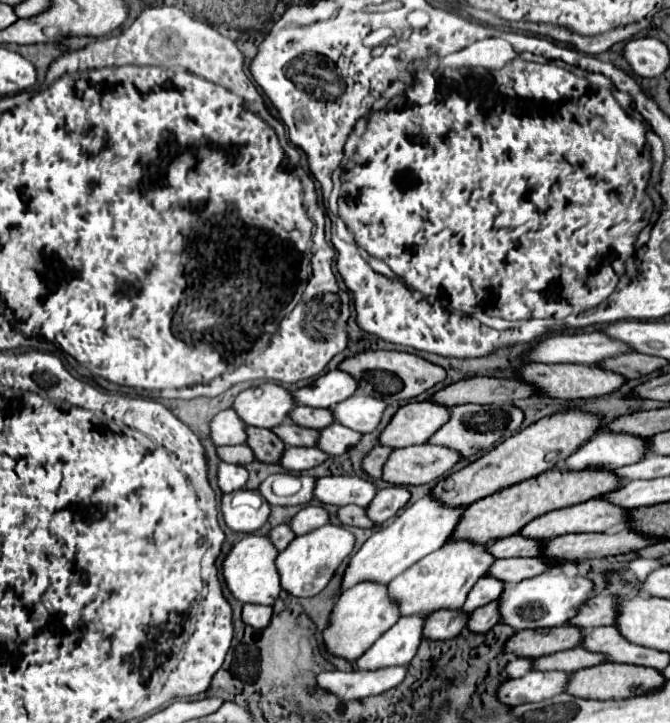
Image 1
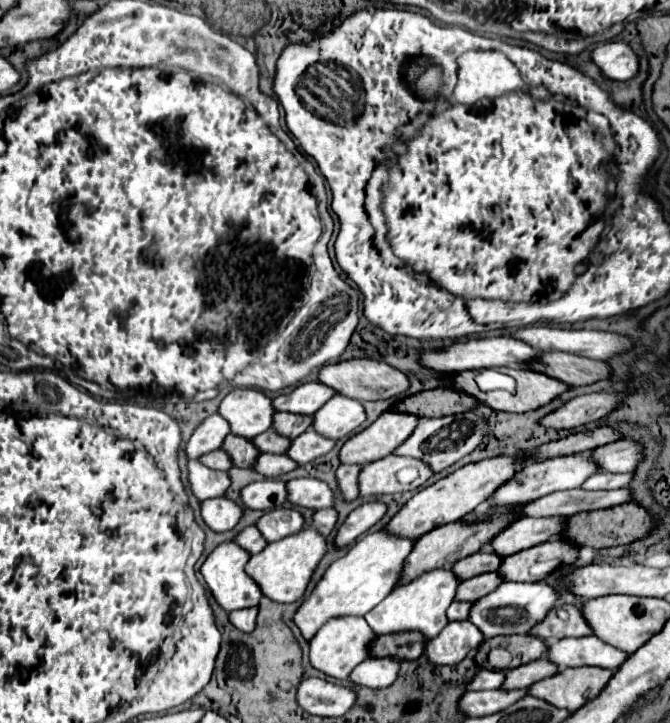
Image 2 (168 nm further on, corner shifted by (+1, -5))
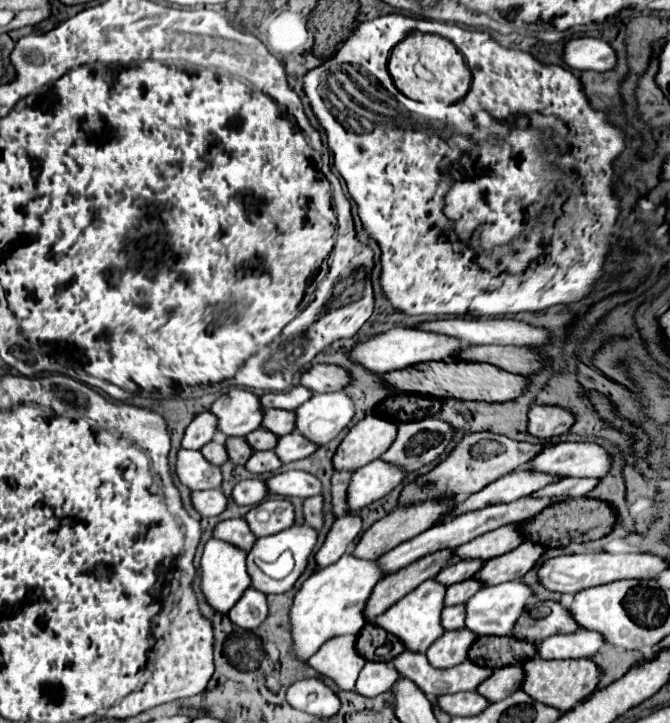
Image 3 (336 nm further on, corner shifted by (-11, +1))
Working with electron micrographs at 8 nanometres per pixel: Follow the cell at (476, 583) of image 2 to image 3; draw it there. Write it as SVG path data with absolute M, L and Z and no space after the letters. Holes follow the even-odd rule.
M470 578L470 580L464 580L464 582L452 584L452 586L448 586L444 604L446 604L446 606L466 604L466 602L474 596L474 592L478 592L480 588L484 588L484 584L482 584L480 580L476 580L476 578Z

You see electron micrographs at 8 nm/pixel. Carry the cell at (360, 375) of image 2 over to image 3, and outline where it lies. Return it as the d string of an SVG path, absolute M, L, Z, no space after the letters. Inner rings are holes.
M314 364L302 376L302 386L314 392L338 392L344 390L350 382L350 372L336 364Z

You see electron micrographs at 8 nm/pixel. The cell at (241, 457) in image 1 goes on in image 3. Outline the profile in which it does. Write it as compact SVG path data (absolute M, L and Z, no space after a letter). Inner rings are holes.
M218 440L208 442L200 452L204 454L204 458L206 458L208 462L212 462L212 464L216 464L216 466L222 466L224 462L228 462L228 452L224 452L224 444L218 442Z

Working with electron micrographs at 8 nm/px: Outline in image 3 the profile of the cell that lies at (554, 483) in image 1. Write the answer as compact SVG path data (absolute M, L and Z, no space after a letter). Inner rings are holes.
M452 550L432 552L432 554L422 556L420 560L412 562L410 566L404 566L402 570L382 578L376 584L376 588L372 590L372 596L370 596L368 608L366 608L366 618L374 620L378 614L386 612L386 608L390 608L396 600L400 600L402 596L412 592L418 584L422 584L428 578L434 578L454 558L452 554L454 554Z

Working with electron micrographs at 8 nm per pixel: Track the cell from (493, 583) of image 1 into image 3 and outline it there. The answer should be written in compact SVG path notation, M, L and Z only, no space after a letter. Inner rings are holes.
M464 604L446 606L442 610L442 626L444 626L444 630L464 628Z

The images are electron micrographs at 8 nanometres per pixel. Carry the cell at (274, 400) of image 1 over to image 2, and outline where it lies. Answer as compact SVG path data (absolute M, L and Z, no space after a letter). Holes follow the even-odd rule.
M234 388L224 396L218 414L230 424L230 432L242 438L254 438L272 426L270 398L260 390Z

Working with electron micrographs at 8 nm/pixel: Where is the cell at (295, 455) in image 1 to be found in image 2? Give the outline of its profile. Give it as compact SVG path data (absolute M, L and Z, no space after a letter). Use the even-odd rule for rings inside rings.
M258 454L252 468L266 478L276 478L280 474L286 474L286 472L298 468L298 466L296 466L296 462L288 460L286 454Z

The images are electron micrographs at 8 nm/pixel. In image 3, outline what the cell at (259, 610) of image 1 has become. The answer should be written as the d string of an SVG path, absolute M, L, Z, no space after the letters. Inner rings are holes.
M248 588L244 596L236 602L236 606L228 612L228 616L236 626L246 630L256 630L264 622L266 612L268 612L266 594L254 588Z

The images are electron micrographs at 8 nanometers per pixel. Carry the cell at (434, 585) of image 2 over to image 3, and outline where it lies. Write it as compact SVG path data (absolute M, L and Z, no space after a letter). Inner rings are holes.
M430 578L422 582L418 588L414 588L410 594L406 594L402 600L398 600L394 606L390 606L384 614L376 616L374 624L388 630L394 636L400 636L400 640L406 644L408 650L414 652L426 652L428 646L438 640L440 634L444 634L444 628L440 626L440 612L444 608L444 592L448 588L440 584L438 580Z

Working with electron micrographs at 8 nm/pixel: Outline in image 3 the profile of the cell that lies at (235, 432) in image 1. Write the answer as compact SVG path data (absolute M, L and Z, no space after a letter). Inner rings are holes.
M202 412L186 428L182 448L200 450L204 444L212 442L212 438L216 438L216 434L218 434L216 432L216 416L212 416L212 412Z

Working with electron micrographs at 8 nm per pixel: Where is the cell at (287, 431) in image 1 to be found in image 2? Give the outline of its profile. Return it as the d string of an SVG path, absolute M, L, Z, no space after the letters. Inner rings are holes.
M272 428L266 430L264 434L252 438L250 442L258 448L258 452L283 454L288 449L288 438L282 438L282 436L276 434Z

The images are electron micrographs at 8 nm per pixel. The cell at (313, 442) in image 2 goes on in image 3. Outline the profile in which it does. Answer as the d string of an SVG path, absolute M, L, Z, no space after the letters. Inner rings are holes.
M290 432L278 440L276 454L280 456L282 462L296 462L296 460L312 456L318 448L320 448L318 444L304 440L304 436L300 436L300 432Z

